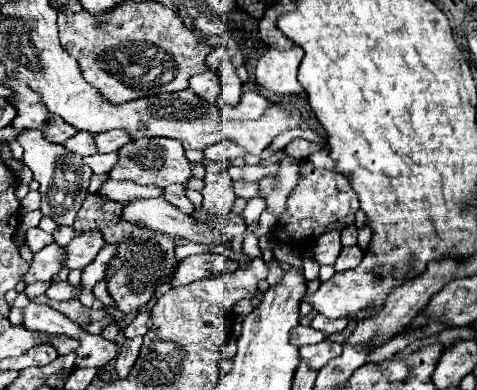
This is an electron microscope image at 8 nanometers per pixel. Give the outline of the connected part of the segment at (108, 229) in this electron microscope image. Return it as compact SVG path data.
M89 193L71 227L77 233L97 229L101 231L105 243L117 245L117 253L113 255L113 259L121 259L123 265L117 271L109 271L111 267L111 261L109 261L105 269L105 283L107 283L109 295L115 299L115 307L123 311L125 315L129 315L143 309L151 301L159 285L171 283L173 271L179 261L175 259L177 243L173 241L173 237L157 235L157 231L149 231L147 227L137 227L137 223L125 223L125 219L121 219L119 215L121 215L119 201L113 201L101 193Z

